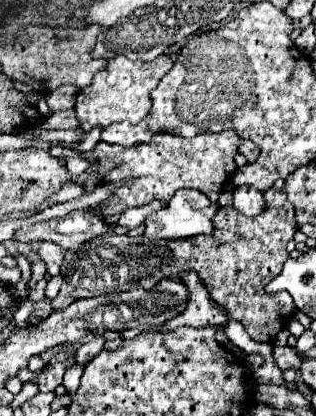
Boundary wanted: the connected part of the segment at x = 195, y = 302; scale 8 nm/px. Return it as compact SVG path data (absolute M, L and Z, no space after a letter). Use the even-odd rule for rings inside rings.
M189 272L185 276L185 286L188 289L188 303L183 314L168 320L160 326L143 324L137 328L124 330L120 333L121 338L130 340L142 332L175 330L181 326L201 328L210 325L217 327L223 325L229 319L223 309L211 300L210 293L199 282L197 274Z

